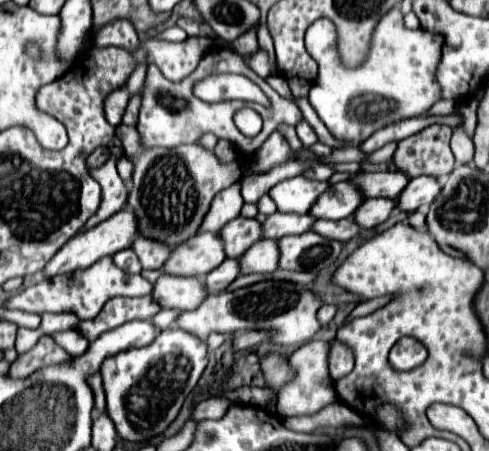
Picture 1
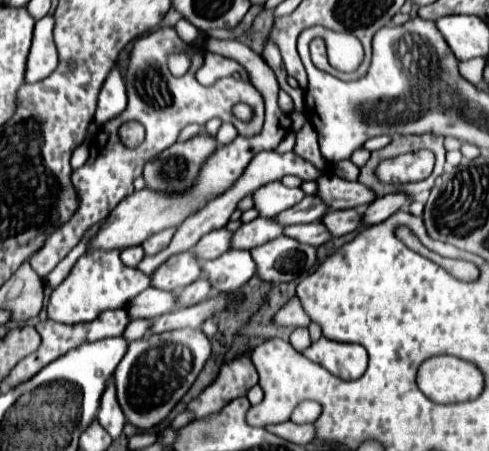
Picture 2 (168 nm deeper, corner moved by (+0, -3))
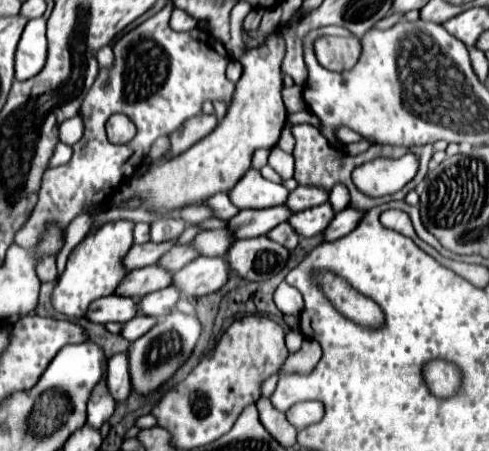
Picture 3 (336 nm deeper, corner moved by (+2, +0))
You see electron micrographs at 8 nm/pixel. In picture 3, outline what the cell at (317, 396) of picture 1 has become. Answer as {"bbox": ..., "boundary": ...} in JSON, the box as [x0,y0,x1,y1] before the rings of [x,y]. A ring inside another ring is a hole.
{"bbox":[287,400,325,430],"boundary":[[[311,400],[311,402],[297,402],[293,404],[287,412],[287,420],[297,428],[297,430],[303,430],[305,426],[311,426],[313,422],[319,422],[325,414],[321,402],[317,400]]]}

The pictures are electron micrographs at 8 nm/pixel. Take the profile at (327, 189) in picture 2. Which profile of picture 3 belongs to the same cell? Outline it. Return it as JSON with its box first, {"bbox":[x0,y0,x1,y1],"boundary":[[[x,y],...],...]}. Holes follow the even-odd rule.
{"bbox":[285,186,329,212],"boundary":[[[297,186],[295,190],[289,192],[289,202],[285,202],[285,206],[289,206],[293,212],[299,212],[299,210],[319,206],[319,204],[323,204],[327,200],[329,200],[329,192],[325,192],[321,188]]]}

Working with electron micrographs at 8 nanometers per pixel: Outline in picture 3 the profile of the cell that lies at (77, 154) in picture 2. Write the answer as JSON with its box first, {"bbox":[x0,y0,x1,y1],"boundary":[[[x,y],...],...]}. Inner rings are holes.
{"bbox":[49,142,71,168],"boundary":[[[59,142],[59,144],[55,146],[55,152],[51,154],[51,160],[49,160],[49,168],[53,168],[53,166],[61,166],[61,164],[65,164],[65,162],[67,162],[69,158],[71,158],[71,148]]]}

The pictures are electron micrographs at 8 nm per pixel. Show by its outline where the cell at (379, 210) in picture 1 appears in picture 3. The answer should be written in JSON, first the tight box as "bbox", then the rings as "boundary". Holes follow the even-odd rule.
{"bbox":[289,202,335,238],"boundary":[[[325,202],[321,206],[295,212],[293,218],[289,218],[289,224],[293,226],[293,230],[297,230],[301,238],[311,238],[315,234],[321,234],[329,226],[333,216],[335,212],[331,210],[329,202]]]}

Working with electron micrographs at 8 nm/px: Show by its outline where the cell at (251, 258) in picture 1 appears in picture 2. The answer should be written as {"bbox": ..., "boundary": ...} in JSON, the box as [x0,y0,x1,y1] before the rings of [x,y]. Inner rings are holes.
{"bbox":[203,249,257,293],"boundary":[[[235,249],[215,261],[205,261],[203,273],[209,277],[215,293],[235,293],[257,273],[257,265],[249,251]]]}

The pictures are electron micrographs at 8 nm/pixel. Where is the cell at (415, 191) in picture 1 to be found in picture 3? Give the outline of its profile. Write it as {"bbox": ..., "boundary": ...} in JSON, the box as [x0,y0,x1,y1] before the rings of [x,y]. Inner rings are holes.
{"bbox":[321,208,363,242],"boundary":[[[345,208],[345,210],[337,212],[333,216],[333,222],[321,232],[323,234],[323,240],[333,242],[337,238],[343,238],[345,234],[349,234],[357,226],[357,222],[361,220],[361,216],[363,216],[363,212],[353,210],[353,208]]]}

